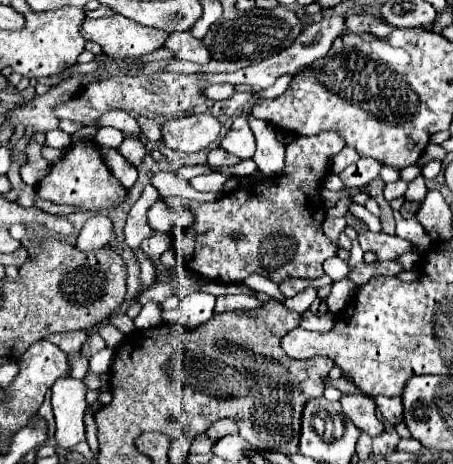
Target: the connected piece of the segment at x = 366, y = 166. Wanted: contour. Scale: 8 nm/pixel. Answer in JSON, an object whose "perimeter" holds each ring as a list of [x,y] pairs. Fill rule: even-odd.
{"perimeter":[[[359,158],[357,164],[347,166],[347,168],[339,174],[339,178],[341,178],[341,182],[343,182],[347,188],[355,186],[355,188],[363,190],[373,178],[379,176],[379,170],[381,170],[381,166],[379,166],[375,160]]]}

